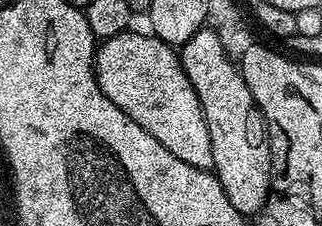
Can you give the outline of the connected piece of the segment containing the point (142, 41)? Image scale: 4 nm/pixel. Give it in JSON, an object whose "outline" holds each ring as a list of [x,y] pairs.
{"outline":[[[129,31],[99,42],[94,62],[94,72],[102,95],[114,103],[142,131],[150,131],[170,155],[178,155],[190,167],[211,170],[214,151],[210,147],[208,124],[202,103],[180,62],[180,54],[151,32]]]}

